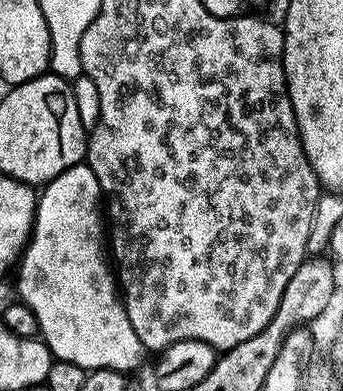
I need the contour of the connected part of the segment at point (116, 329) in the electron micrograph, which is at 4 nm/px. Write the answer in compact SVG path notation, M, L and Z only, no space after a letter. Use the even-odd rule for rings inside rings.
M88 163L71 166L44 185L37 201L37 219L34 221L33 235L16 272L17 292L21 295L18 297L32 309L37 318L40 339L56 359L75 362L75 366L86 370L111 368L125 372L129 366L139 363L147 356L147 349L139 342L127 318L125 301L119 291L114 269L107 259L103 193L99 178L95 178Z

